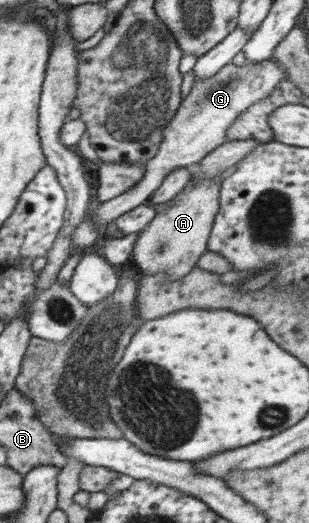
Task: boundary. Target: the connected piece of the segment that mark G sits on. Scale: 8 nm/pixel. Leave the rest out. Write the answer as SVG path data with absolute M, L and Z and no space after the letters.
M271 58L262 62L244 60L242 66L230 62L210 78L196 80L170 121L170 126L166 126L158 152L144 165L145 174L141 180L121 195L101 202L92 212L97 214L94 222L98 234L103 234L107 224L116 221L121 214L142 205L142 202L151 196L168 174L178 168L196 166L212 149L226 142L226 130L234 120L250 108L250 105L265 100L284 76L285 69Z

